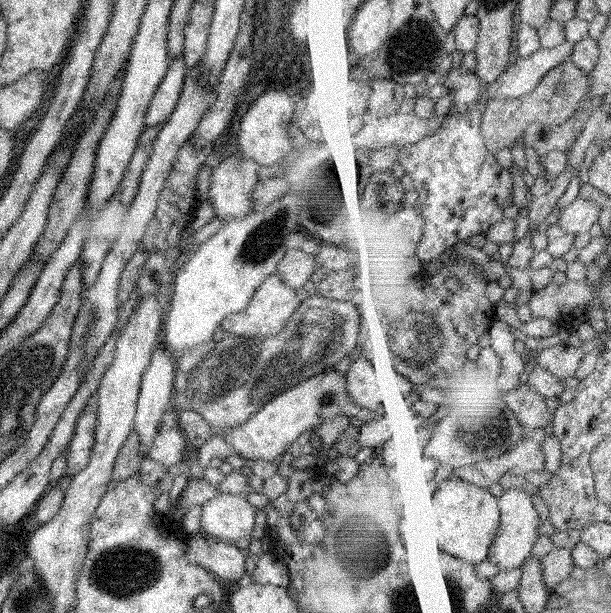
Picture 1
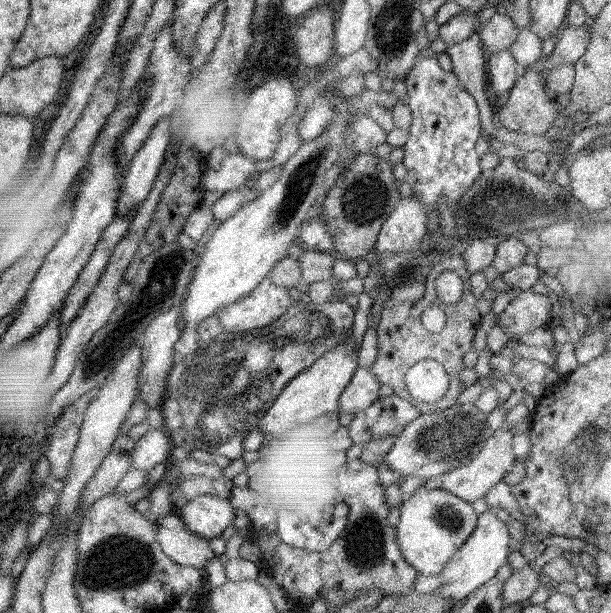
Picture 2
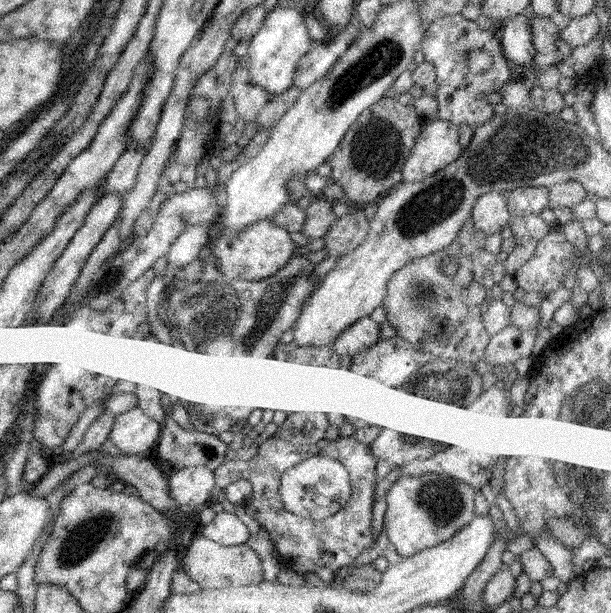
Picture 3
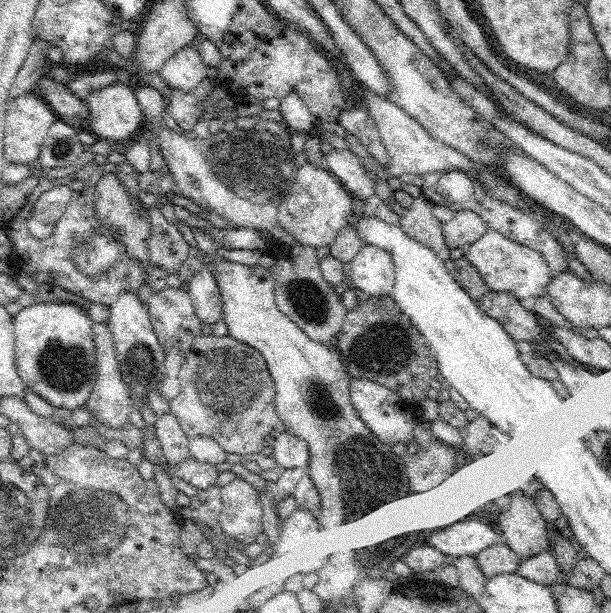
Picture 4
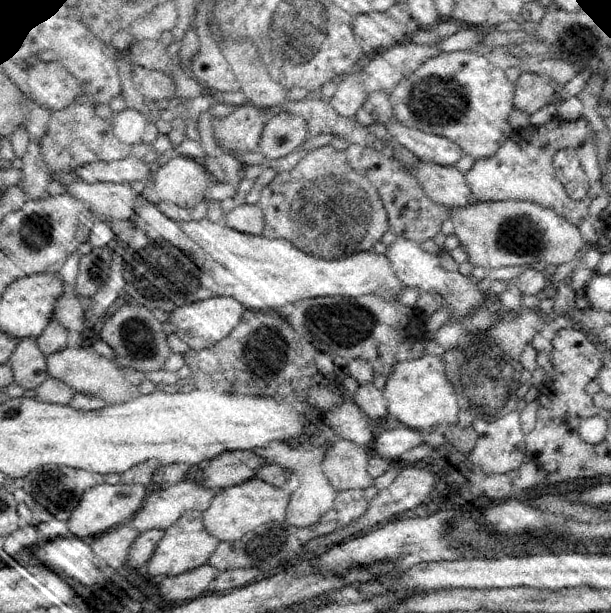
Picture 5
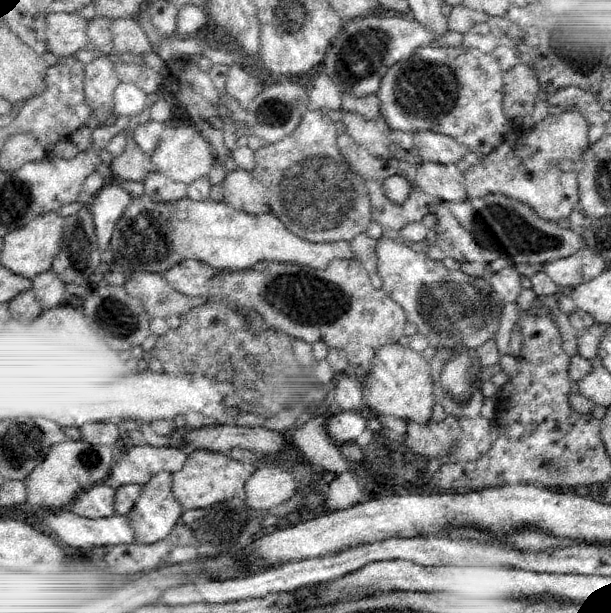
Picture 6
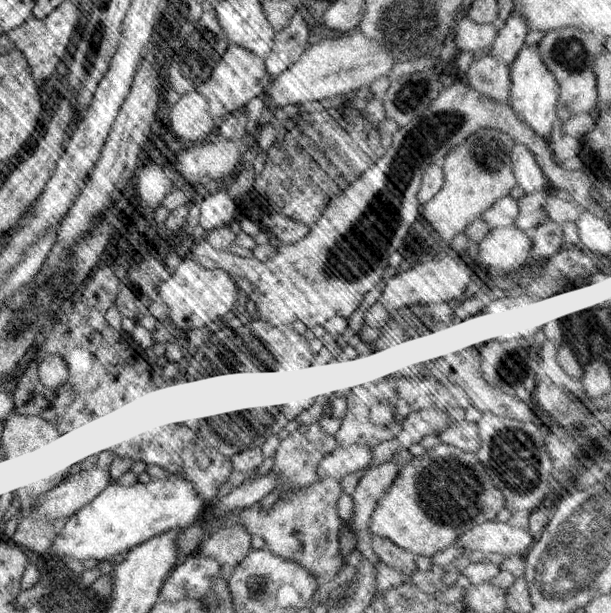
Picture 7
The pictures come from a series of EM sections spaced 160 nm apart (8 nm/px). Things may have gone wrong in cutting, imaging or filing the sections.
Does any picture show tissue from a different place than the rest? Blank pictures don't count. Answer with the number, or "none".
none

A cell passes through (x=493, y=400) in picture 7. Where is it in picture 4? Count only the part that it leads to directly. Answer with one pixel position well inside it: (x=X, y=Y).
(x=218, y=374)

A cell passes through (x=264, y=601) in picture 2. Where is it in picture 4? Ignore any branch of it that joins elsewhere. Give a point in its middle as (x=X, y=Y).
(x=27, y=118)

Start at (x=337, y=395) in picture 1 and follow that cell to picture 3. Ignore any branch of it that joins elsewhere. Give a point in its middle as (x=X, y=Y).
(x=523, y=148)

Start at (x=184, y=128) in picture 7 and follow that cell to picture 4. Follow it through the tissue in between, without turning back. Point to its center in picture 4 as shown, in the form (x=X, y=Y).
(x=465, y=227)

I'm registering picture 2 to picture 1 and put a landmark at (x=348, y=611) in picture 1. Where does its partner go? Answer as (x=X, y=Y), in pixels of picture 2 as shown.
(x=350, y=611)

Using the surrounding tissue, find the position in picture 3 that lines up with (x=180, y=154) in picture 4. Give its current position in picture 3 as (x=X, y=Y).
(x=198, y=426)

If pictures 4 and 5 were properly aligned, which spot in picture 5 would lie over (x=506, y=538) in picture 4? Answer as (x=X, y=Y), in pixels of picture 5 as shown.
(x=62, y=341)

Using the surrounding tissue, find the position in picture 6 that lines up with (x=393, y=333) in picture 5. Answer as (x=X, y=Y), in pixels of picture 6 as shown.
(x=364, y=313)

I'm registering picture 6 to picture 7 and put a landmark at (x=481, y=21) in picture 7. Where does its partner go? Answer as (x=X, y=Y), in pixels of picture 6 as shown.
(x=33, y=314)

